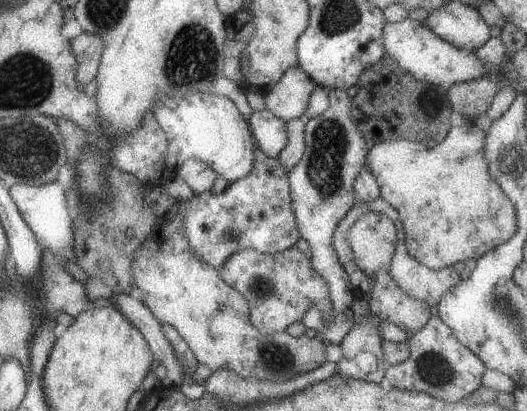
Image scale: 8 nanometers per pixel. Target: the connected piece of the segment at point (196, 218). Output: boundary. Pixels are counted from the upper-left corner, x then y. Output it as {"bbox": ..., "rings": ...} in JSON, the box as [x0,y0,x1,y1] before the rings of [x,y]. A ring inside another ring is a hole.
{"bbox":[180,149,300,271],"rings":[[[254,149],[254,164],[252,172],[236,182],[229,183],[220,194],[211,190],[199,195],[192,195],[184,201],[184,214],[182,214],[182,230],[180,234],[188,240],[188,246],[192,248],[194,256],[202,262],[210,264],[218,271],[224,260],[235,252],[244,248],[252,248],[258,252],[278,254],[288,248],[294,247],[300,234],[295,226],[295,218],[291,207],[288,172],[282,168],[278,158],[268,158],[260,149]]]}

